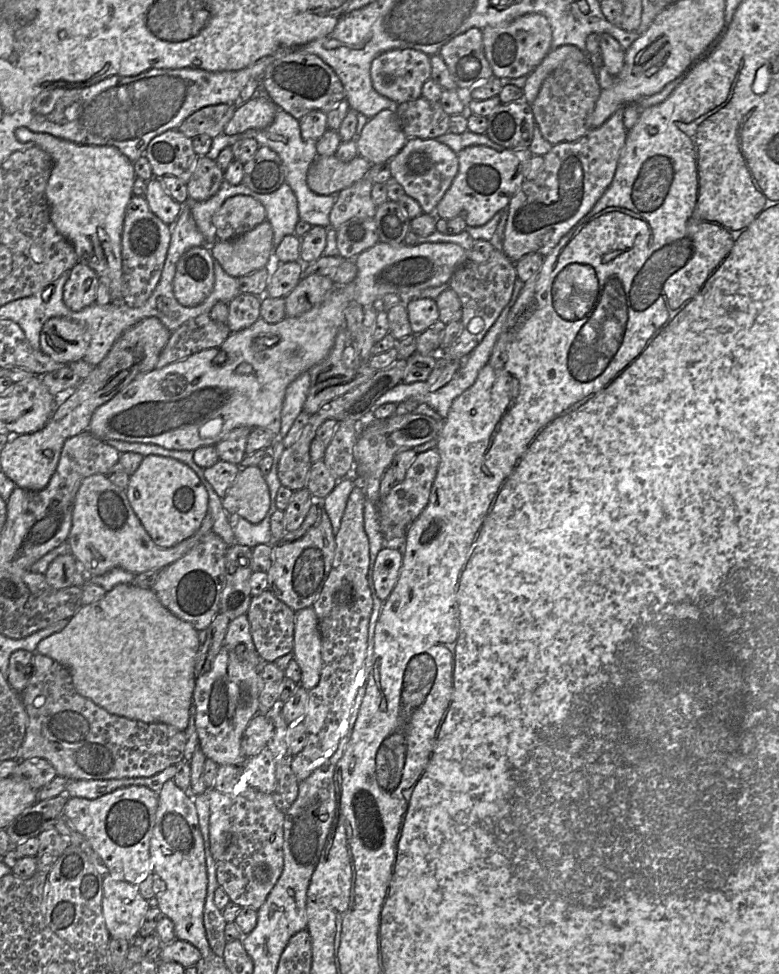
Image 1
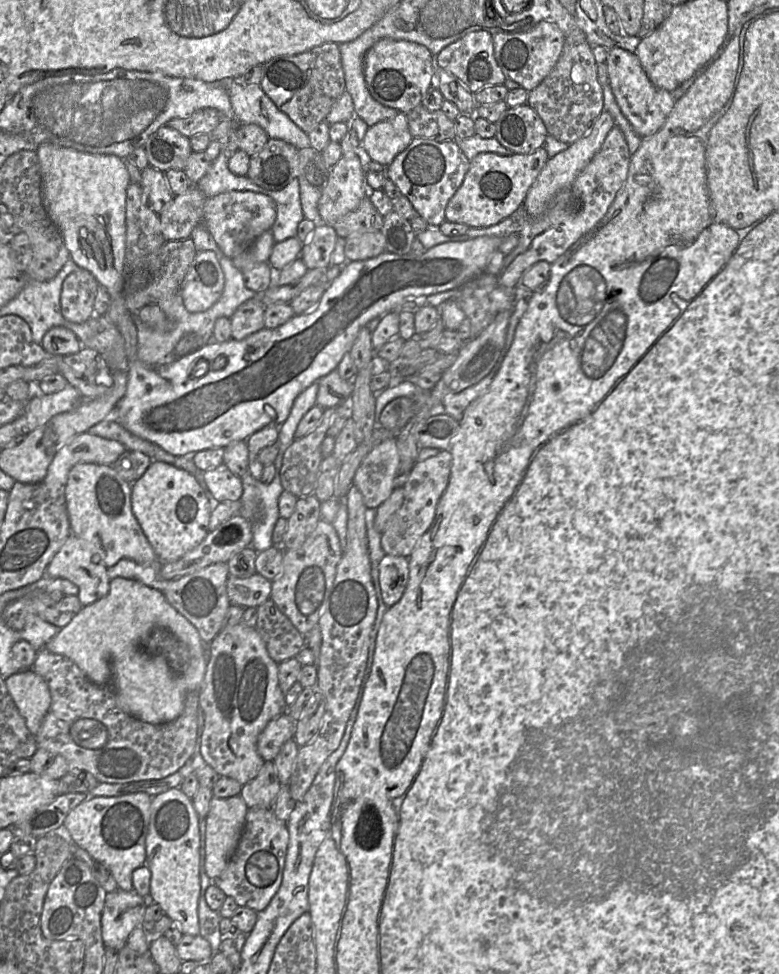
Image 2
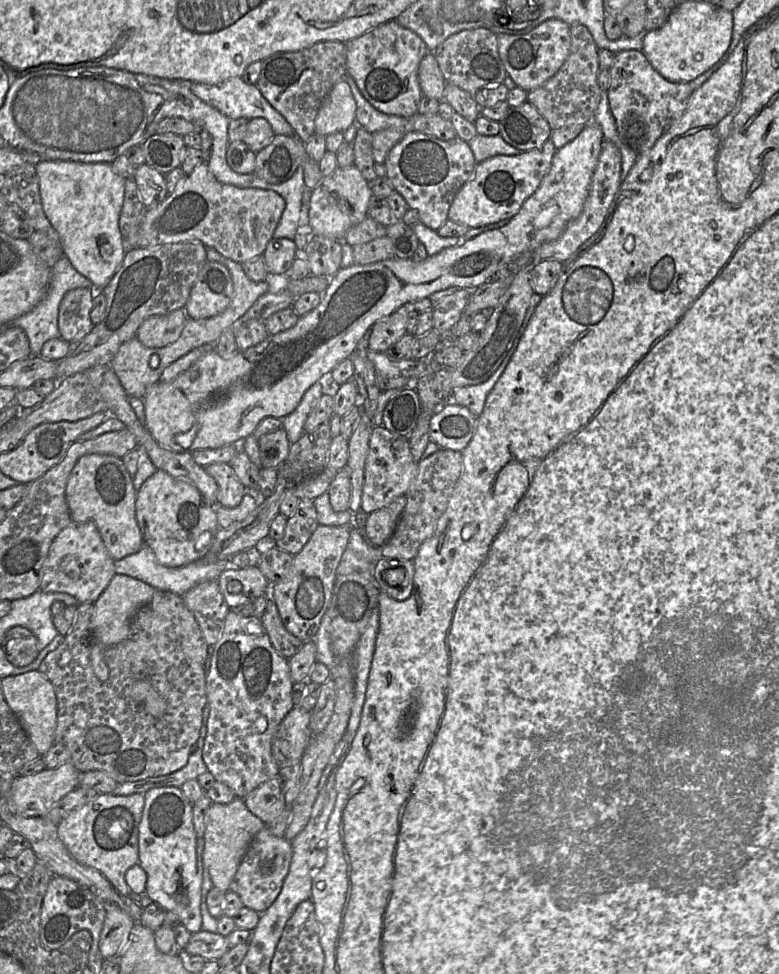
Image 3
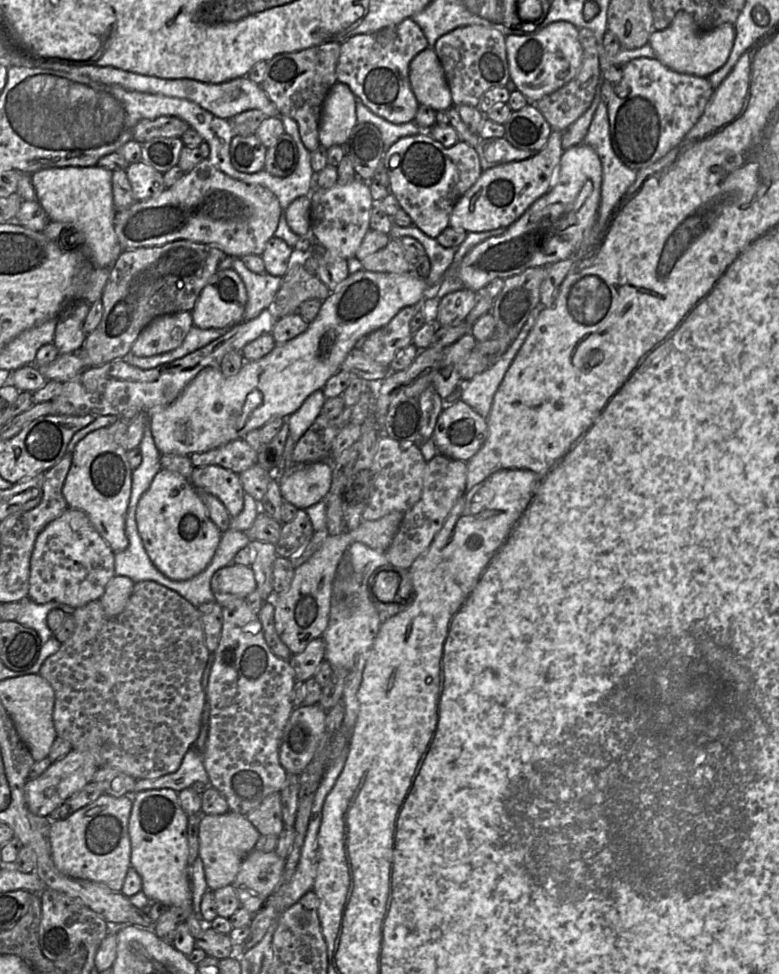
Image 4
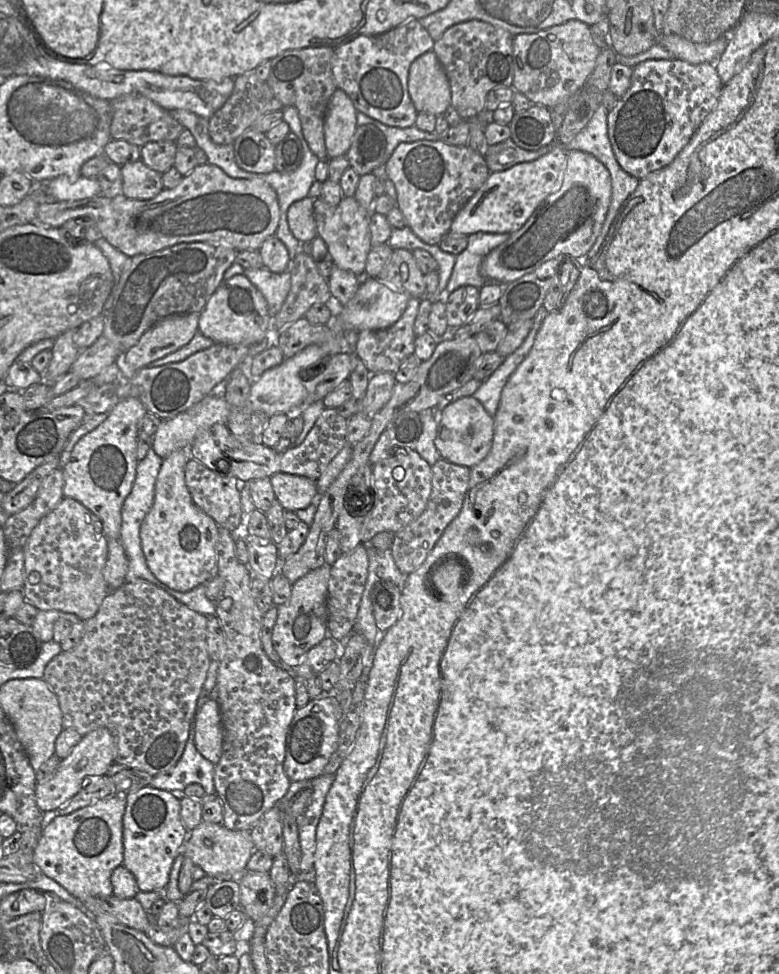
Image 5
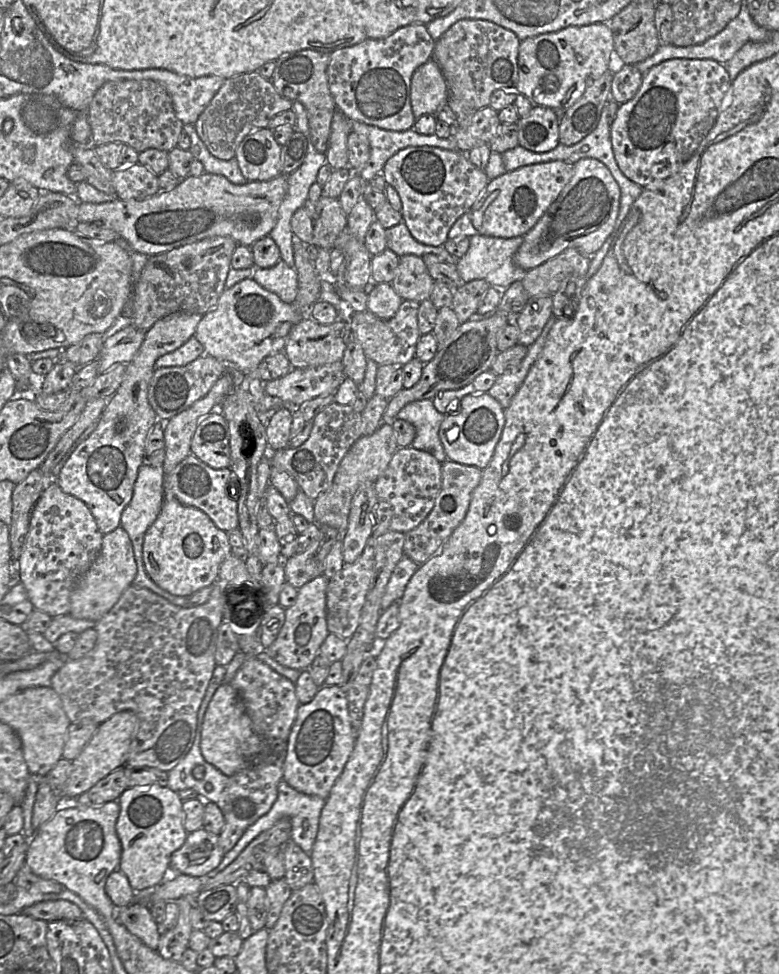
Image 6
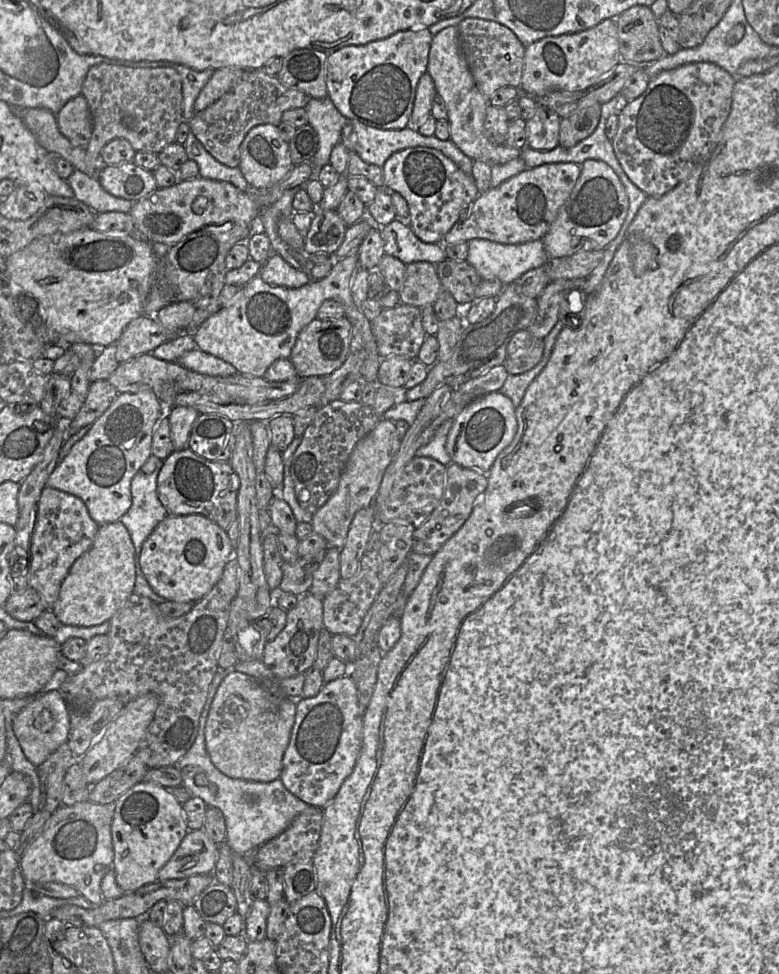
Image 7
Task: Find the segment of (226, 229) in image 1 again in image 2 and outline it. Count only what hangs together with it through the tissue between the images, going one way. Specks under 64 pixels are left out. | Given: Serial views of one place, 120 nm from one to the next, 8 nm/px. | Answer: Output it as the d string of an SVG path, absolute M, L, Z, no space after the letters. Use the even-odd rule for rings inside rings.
M192 184L186 192L174 196L159 214L159 219L166 241L188 239L196 226L204 225L222 253L233 259L272 228L276 220L276 204L269 196L251 191L228 191L209 197Z

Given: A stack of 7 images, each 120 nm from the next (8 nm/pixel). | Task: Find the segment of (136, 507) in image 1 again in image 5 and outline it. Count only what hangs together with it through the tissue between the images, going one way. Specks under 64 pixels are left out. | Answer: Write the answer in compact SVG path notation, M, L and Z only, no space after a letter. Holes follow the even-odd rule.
M181 449L163 459L155 483L153 505L140 527L141 548L149 570L161 583L179 592L188 592L204 582L209 582L216 575L220 529L216 522L200 510L191 499L185 483L185 465L189 458L191 458L189 449Z

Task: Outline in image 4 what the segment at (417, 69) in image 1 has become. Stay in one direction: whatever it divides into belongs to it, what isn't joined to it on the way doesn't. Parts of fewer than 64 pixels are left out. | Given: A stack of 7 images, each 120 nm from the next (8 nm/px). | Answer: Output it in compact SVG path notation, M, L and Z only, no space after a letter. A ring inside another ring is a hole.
M412 18L377 32L354 35L340 46L337 82L344 83L370 111L394 124L411 122L418 106L409 80L411 60L429 47L426 36Z

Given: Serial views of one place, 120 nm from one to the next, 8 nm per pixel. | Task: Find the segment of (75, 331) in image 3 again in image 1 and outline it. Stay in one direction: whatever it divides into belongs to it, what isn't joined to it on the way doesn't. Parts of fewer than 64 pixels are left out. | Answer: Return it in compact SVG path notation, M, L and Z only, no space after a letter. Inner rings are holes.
M77 262L63 289L63 302L72 311L78 312L96 302L99 285L97 273L86 264Z

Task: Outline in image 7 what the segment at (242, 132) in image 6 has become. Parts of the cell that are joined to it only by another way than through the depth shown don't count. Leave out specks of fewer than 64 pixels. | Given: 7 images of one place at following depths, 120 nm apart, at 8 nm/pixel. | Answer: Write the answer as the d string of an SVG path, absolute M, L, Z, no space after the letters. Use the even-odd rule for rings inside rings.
M262 68L245 70L229 92L196 113L188 123L192 133L211 155L233 168L240 164L240 146L253 127L262 124L277 126L285 111L305 107L310 99L306 93L282 84L276 76L268 75Z

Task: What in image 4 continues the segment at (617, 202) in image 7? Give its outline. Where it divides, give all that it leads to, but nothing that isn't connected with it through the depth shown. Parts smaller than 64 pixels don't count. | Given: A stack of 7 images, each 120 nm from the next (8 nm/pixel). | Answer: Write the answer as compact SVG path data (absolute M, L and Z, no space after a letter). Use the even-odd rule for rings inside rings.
M581 143L563 151L553 185L549 191L536 200L518 220L507 228L504 234L490 237L477 244L455 268L456 277L463 282L465 288L477 293L496 278L506 279L519 275L529 268L547 267L565 259L575 261L578 247L598 220L602 176L600 158L590 146Z

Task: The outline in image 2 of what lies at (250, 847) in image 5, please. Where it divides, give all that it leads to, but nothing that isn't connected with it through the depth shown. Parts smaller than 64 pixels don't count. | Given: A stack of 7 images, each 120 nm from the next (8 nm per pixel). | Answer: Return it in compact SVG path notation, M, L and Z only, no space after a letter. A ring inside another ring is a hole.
M240 795L214 797L210 801L206 821L205 869L208 877L216 879L232 857L242 830L248 806Z

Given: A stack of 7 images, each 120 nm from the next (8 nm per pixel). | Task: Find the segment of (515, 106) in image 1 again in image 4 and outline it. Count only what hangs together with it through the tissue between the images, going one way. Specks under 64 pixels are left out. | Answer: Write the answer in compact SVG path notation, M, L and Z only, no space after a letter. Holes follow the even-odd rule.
M535 104L512 111L506 123L504 137L511 145L523 151L539 152L547 144L551 126Z

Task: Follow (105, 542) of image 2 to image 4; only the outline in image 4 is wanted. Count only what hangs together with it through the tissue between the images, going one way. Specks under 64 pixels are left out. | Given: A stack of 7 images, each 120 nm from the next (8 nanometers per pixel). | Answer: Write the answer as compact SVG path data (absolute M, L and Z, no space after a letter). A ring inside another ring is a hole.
M120 416L114 424L95 430L78 442L62 488L68 507L83 511L114 553L124 551L129 544L125 520L133 469L122 446L122 438L131 420L130 417Z

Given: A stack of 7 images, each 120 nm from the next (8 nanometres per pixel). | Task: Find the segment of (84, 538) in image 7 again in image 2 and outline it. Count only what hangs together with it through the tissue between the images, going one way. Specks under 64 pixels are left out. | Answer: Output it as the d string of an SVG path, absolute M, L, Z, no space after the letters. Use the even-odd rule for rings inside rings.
M72 534L53 556L46 568L46 575L75 584L82 607L105 597L111 581L107 567L99 563L92 547Z

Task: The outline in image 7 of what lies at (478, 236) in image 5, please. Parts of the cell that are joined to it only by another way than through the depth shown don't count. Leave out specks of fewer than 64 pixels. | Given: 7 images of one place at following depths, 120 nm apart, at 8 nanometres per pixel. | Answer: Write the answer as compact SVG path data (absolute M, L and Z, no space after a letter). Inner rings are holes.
M472 239L468 242L466 261L475 268L482 279L500 280L507 286L529 270L543 266L549 258L542 240L522 244L502 244L486 239Z

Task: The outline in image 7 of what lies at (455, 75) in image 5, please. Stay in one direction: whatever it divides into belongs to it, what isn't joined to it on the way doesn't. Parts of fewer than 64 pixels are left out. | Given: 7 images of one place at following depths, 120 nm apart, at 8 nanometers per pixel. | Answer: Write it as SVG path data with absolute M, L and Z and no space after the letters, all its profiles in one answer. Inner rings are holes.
M467 18L458 24L459 46L477 88L490 100L500 88L519 88L524 69L525 48L517 36L496 21Z

